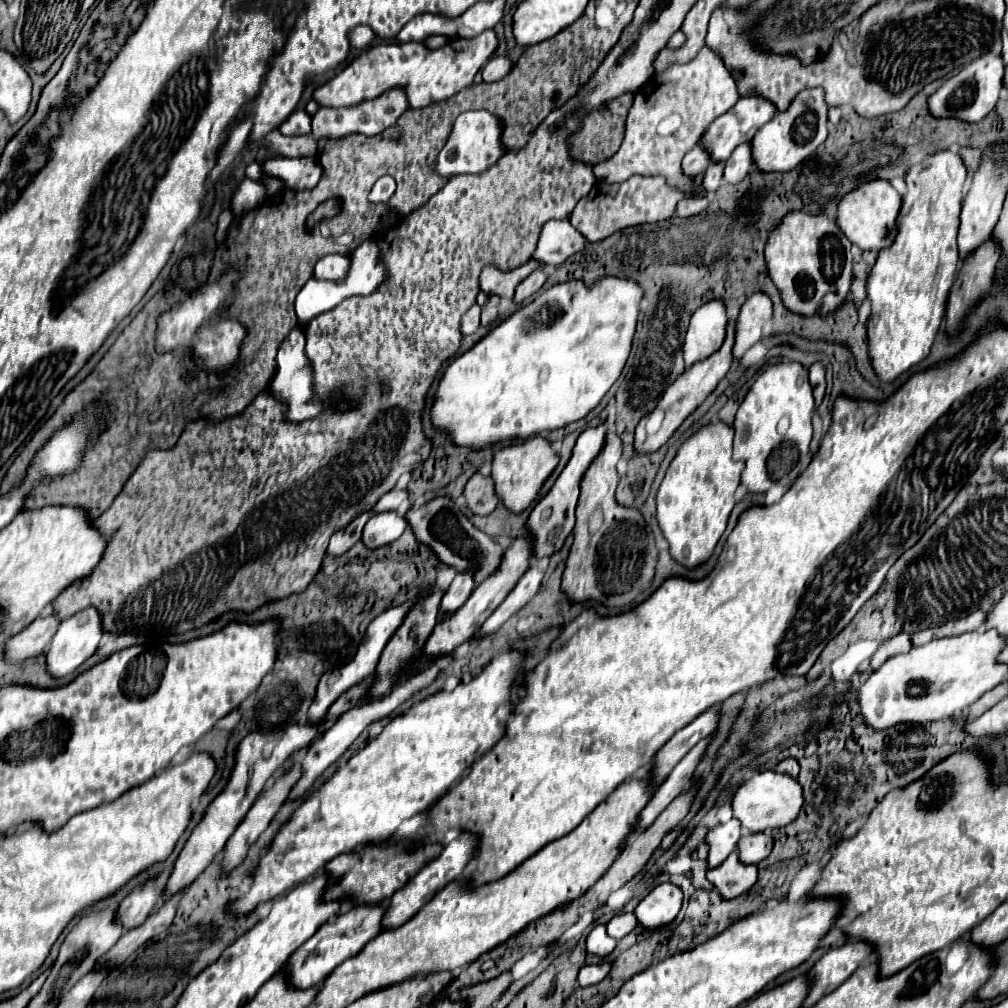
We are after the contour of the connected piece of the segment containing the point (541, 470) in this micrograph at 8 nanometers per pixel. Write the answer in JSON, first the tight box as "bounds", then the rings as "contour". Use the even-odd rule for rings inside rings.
{"bounds":[493,437,559,513],"contour":[[[533,437],[529,441],[507,445],[501,451],[495,451],[495,455],[493,455],[493,481],[495,481],[495,491],[497,491],[499,499],[505,503],[505,507],[515,513],[527,509],[535,501],[543,481],[555,469],[557,461],[559,461],[557,453],[553,453],[549,441],[543,437]]]}

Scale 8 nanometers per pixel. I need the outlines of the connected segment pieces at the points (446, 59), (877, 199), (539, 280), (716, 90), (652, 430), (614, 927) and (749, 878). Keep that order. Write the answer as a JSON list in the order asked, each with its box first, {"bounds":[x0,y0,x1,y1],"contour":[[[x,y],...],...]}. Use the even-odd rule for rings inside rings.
[{"bounds":[313,31,497,107],"contour":[[[483,31],[475,39],[451,39],[445,47],[429,49],[421,41],[409,43],[377,43],[369,51],[357,55],[337,77],[317,87],[313,99],[323,107],[349,107],[361,101],[373,99],[383,91],[399,85],[407,87],[409,107],[427,107],[437,101],[445,101],[473,83],[475,73],[487,63],[489,55],[497,47],[497,37],[493,31]]]},{"bounds":[837,179,901,251],"contour":[[[875,179],[865,181],[859,185],[859,189],[851,189],[841,201],[837,211],[837,225],[841,231],[849,237],[851,243],[859,245],[861,249],[879,251],[883,247],[889,247],[895,237],[895,219],[901,209],[901,195],[891,187],[889,181]]]},{"bounds":[513,267,547,305],"contour":[[[541,267],[541,269],[535,269],[529,277],[525,277],[525,279],[517,285],[513,301],[515,301],[517,305],[521,305],[527,297],[531,297],[533,293],[537,293],[537,291],[541,289],[541,285],[545,283],[545,279],[547,279],[547,275],[545,275],[543,267]]]},{"bounds":[593,45,739,197],"contour":[[[703,45],[693,61],[685,65],[671,65],[665,73],[653,75],[651,81],[647,81],[637,93],[633,107],[629,109],[627,117],[627,131],[625,139],[619,147],[619,151],[609,157],[607,161],[601,161],[593,167],[597,181],[601,183],[623,183],[631,175],[661,175],[665,177],[667,185],[683,191],[691,191],[693,197],[705,197],[703,185],[695,185],[693,177],[687,177],[683,173],[681,161],[687,151],[691,151],[699,137],[705,133],[707,125],[727,109],[731,109],[739,101],[739,91],[735,89],[735,81],[727,73],[727,67],[723,61],[719,61],[717,53]],[[671,113],[681,115],[683,123],[681,127],[669,135],[661,137],[657,133],[657,125]]]},{"bounds":[635,321,735,453],"contour":[[[729,321],[727,337],[725,337],[721,349],[717,353],[713,353],[711,357],[707,357],[705,361],[699,361],[699,363],[687,367],[683,371],[683,375],[679,375],[679,379],[665,391],[659,405],[639,421],[639,425],[635,429],[635,451],[637,453],[651,453],[651,451],[657,451],[661,445],[665,445],[669,441],[669,437],[675,433],[675,429],[685,421],[685,417],[689,417],[705,401],[705,397],[727,375],[729,365],[733,361],[733,345],[735,345],[735,321]]]},{"bounds":[607,913,637,941],"contour":[[[619,913],[607,923],[607,935],[615,937],[615,941],[619,941],[629,931],[633,931],[635,925],[637,925],[637,917],[633,913]]]},{"bounds":[707,851,757,899],"contour":[[[733,851],[719,867],[707,871],[707,879],[725,899],[731,899],[755,885],[757,865],[743,865],[739,861],[739,855]]]}]

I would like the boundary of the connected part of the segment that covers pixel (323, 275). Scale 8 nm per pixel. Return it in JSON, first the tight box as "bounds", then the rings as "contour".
{"bounds":[315,255,351,281],"contour":[[[327,255],[315,265],[315,277],[327,281],[341,281],[351,269],[349,255]]]}

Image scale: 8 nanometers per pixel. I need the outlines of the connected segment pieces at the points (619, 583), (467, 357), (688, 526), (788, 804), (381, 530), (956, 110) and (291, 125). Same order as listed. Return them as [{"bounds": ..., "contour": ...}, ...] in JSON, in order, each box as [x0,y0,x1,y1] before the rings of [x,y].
[{"bounds":[561,431,657,605],"contour":[[[611,431],[603,453],[595,457],[581,481],[581,497],[577,503],[577,523],[573,529],[573,545],[567,557],[561,589],[571,601],[595,599],[603,605],[627,605],[641,591],[645,591],[653,579],[657,563],[657,547],[651,527],[645,523],[637,509],[621,507],[615,501],[615,489],[619,483],[617,461],[621,459],[621,441]]]},{"bounds":[431,277,643,449],"contour":[[[603,277],[591,287],[583,281],[553,285],[507,317],[445,369],[431,409],[433,423],[445,429],[457,445],[481,449],[509,437],[531,437],[543,429],[559,429],[585,417],[599,405],[625,367],[637,329],[641,299],[643,287],[635,279]]]},{"bounds":[659,421,743,567],"contour":[[[717,421],[699,427],[681,443],[659,485],[659,527],[671,545],[671,555],[687,567],[695,567],[711,557],[735,505],[735,489],[741,483],[743,461],[733,459],[731,443],[733,427],[729,423]]]},{"bounds":[733,771,803,833],"contour":[[[775,771],[755,773],[749,781],[745,781],[737,789],[733,797],[733,813],[741,821],[741,827],[745,827],[751,833],[771,831],[793,823],[801,807],[803,807],[803,787],[799,785],[799,781],[793,779],[791,775]]]},{"bounds":[363,511,407,549],"contour":[[[397,511],[373,515],[363,529],[363,543],[371,549],[383,547],[401,537],[407,521]]]},{"bounds":[929,51,1003,123],"contour":[[[991,51],[983,53],[975,61],[967,63],[955,77],[947,79],[931,97],[929,97],[929,109],[935,117],[959,117],[969,123],[981,121],[987,113],[993,111],[995,103],[999,101],[999,91],[1003,89],[1003,57],[995,55]]]},{"bounds":[279,109,311,135],"contour":[[[299,109],[289,115],[289,119],[279,127],[283,135],[303,135],[311,131],[311,115],[305,109]]]}]

